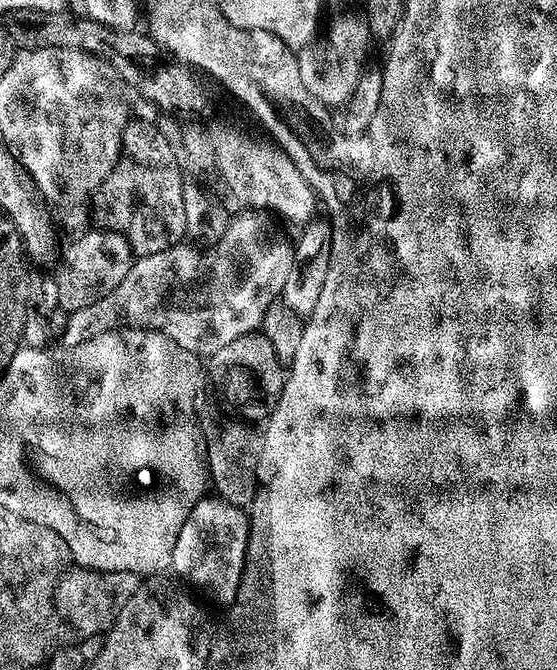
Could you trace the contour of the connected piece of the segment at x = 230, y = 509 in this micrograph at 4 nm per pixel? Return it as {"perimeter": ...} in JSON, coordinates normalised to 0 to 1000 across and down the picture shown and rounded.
{"perimeter":[[[399,745],[357,746],[348,761],[341,761],[334,779],[327,779],[327,791],[320,791],[309,822],[307,852],[316,852],[334,870],[361,878],[400,904],[418,901],[445,819],[445,773],[447,766],[436,757],[409,752]]]}

